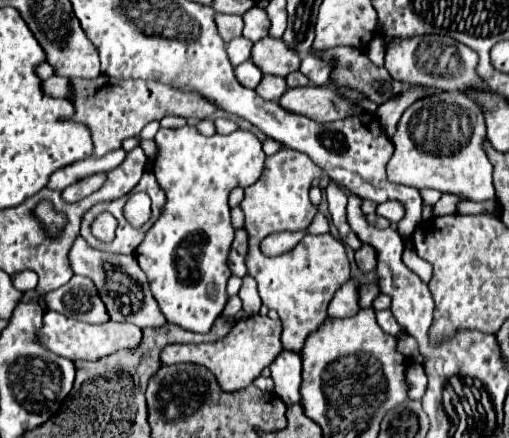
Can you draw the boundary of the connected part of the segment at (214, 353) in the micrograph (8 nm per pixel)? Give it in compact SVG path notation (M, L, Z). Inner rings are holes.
M248 316L244 320L238 320L230 334L226 338L220 338L212 344L170 344L162 350L162 362L164 364L180 364L180 362L196 362L204 364L216 378L224 392L236 392L246 386L250 386L266 366L272 364L272 360L282 350L280 342L282 324L280 320L272 320L268 316Z

